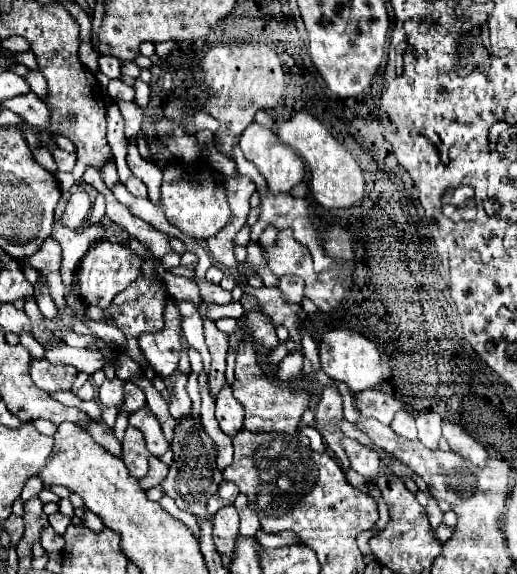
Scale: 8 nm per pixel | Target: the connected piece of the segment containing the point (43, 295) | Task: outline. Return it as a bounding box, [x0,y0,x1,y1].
[37,276,57,318]

